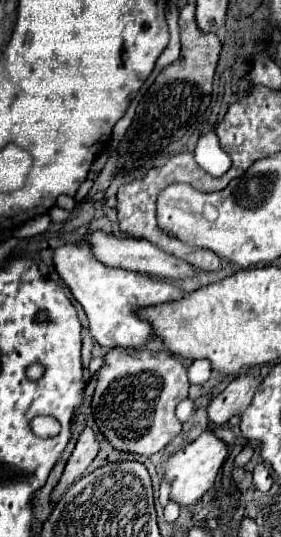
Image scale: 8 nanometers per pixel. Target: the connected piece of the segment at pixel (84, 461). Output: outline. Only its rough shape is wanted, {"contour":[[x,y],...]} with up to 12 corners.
{"contour":[[85,428],[65,466],[53,500],[81,478],[99,452],[99,440]]}

